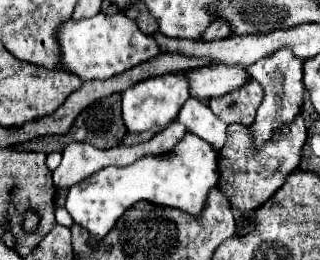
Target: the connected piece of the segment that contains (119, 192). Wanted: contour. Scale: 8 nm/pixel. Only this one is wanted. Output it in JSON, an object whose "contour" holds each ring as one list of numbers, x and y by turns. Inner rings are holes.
{"contour":[[189,135,165,155,141,157,127,167,105,167,97,175,77,183,67,191,65,209,75,223,91,231,91,243,103,239,123,211,137,201,153,201,167,207,179,207,197,215,205,203,205,195,217,183,217,151,197,135]]}

